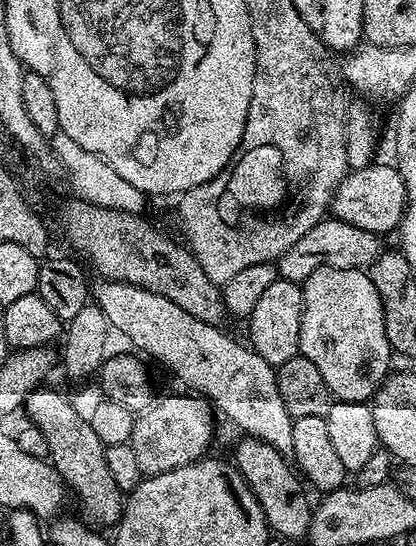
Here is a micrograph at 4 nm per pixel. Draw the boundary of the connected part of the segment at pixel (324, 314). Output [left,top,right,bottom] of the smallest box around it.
[300,266,391,402]

